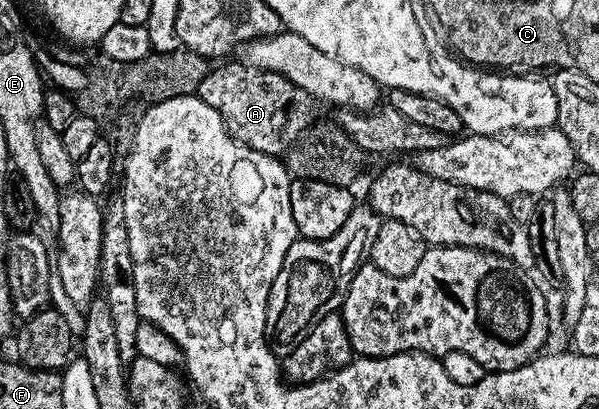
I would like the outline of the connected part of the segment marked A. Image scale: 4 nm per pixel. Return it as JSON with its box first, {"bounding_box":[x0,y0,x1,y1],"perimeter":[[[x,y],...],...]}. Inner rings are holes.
{"bounding_box":[197,61,315,156],"perimeter":[[[244,61],[236,62],[225,63],[222,67],[210,66],[207,77],[203,77],[203,81],[199,81],[197,95],[204,103],[211,105],[211,109],[215,109],[215,113],[219,113],[225,130],[229,132],[231,137],[235,137],[243,145],[264,155],[284,156],[295,140],[308,127],[314,126],[313,106],[315,106],[315,100],[313,96],[308,95],[303,89],[299,89],[299,85],[295,85],[290,79],[279,73],[259,69]]]}

